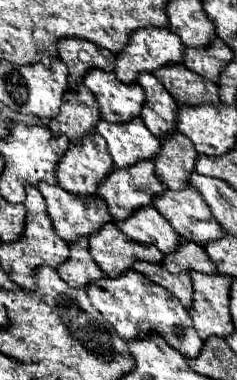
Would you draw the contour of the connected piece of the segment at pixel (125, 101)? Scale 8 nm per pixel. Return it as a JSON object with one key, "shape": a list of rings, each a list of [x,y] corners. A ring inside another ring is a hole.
{"shape":[[[92,68],[92,72],[84,76],[84,84],[96,96],[104,120],[126,122],[140,116],[144,92],[138,84],[124,84],[116,80],[114,72],[100,72],[100,68]]]}

